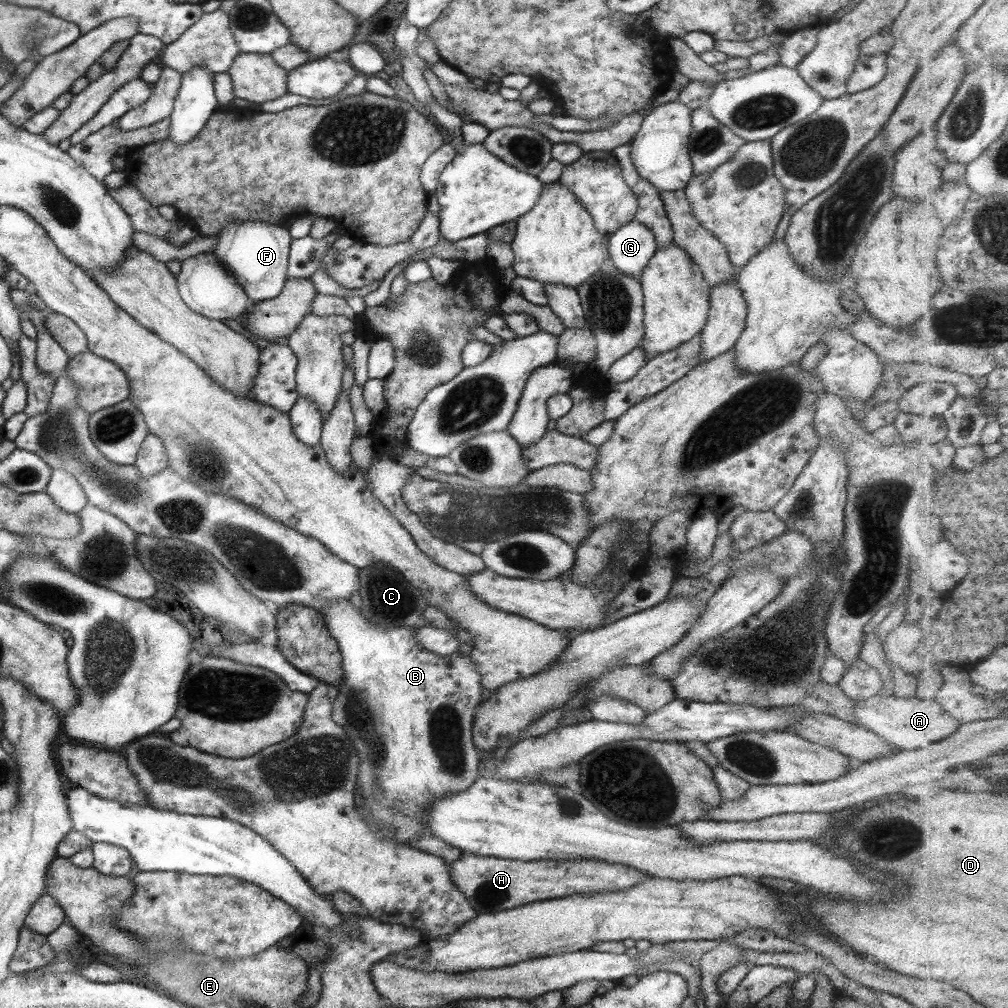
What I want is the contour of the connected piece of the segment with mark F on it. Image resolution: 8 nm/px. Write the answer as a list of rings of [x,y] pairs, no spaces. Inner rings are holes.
[[[248,220],[247,223],[228,222],[213,238],[216,243],[208,253],[221,261],[221,268],[225,268],[225,272],[229,272],[229,276],[233,276],[233,280],[243,288],[249,302],[272,300],[279,295],[287,280],[288,254],[292,241],[285,226],[261,223],[258,220]]]

